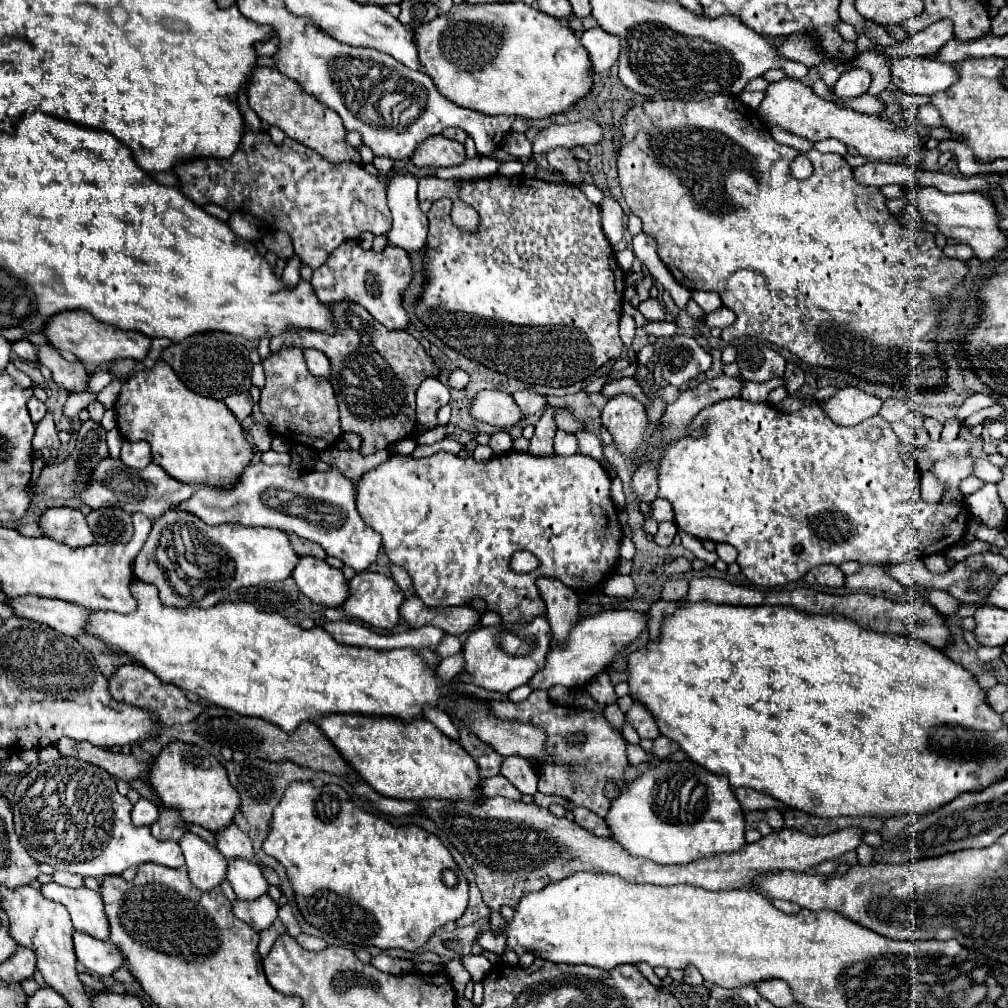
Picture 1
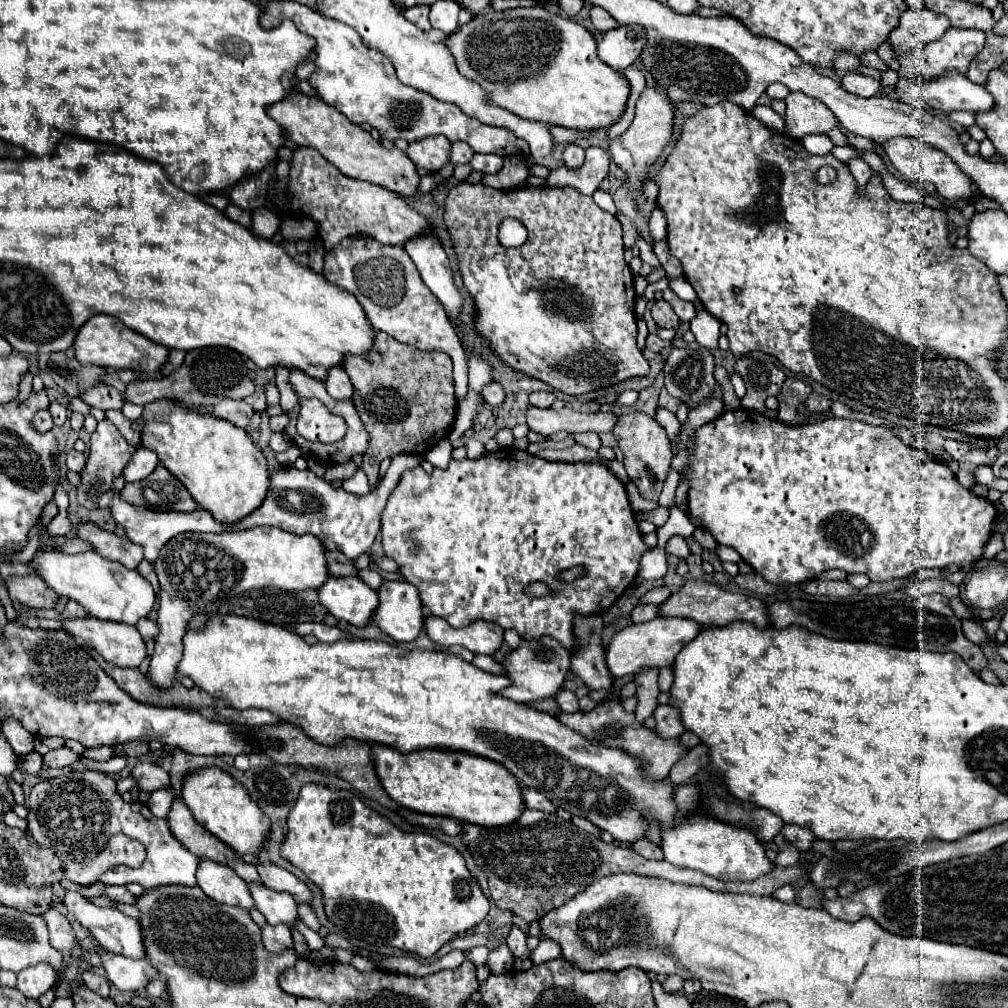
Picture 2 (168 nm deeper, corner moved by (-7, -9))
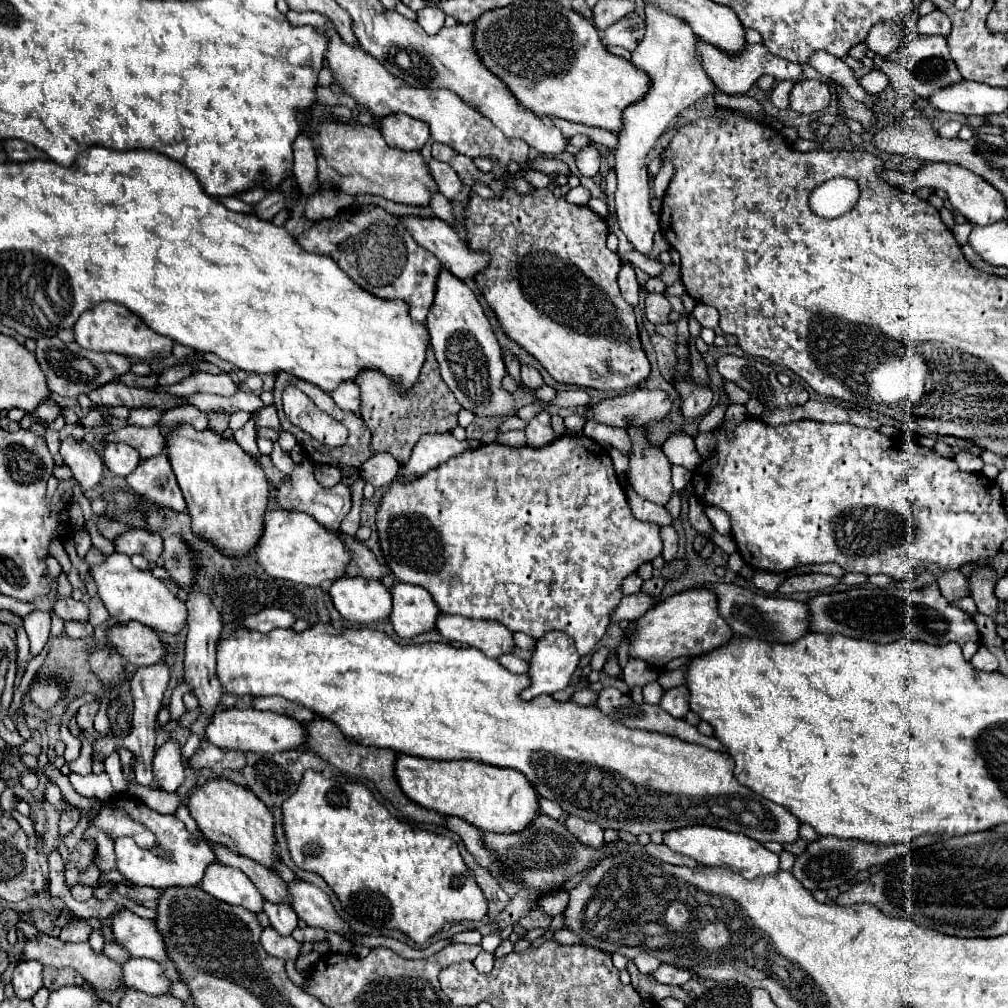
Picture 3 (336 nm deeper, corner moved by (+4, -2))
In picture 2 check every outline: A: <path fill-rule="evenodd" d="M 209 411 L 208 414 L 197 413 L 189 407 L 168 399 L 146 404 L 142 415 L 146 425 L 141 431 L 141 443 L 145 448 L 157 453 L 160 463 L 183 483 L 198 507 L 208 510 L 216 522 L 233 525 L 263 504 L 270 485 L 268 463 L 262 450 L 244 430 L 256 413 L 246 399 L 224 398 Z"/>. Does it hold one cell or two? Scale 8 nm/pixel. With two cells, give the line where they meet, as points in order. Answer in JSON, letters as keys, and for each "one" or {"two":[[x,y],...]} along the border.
{"A":{"two":[[209,412],[214,417],[227,419],[243,429]]}}

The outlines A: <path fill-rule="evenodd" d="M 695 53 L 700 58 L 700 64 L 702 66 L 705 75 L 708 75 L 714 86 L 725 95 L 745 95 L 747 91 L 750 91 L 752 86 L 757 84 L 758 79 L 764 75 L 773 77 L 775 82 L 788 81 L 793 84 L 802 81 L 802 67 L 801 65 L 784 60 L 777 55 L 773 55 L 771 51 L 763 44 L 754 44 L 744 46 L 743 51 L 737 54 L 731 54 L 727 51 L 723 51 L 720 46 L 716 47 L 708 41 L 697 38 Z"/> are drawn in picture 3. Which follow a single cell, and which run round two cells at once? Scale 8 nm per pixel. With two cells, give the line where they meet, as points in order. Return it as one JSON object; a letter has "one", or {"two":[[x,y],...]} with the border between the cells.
{"A":"one"}

